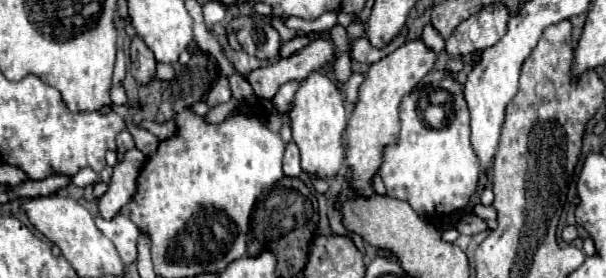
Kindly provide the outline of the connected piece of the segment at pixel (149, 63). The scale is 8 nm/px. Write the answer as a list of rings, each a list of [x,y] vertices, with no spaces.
[[[137,35],[133,37],[133,43],[131,43],[131,63],[133,63],[131,73],[139,83],[149,83],[153,79],[157,61],[153,57],[153,51]]]

